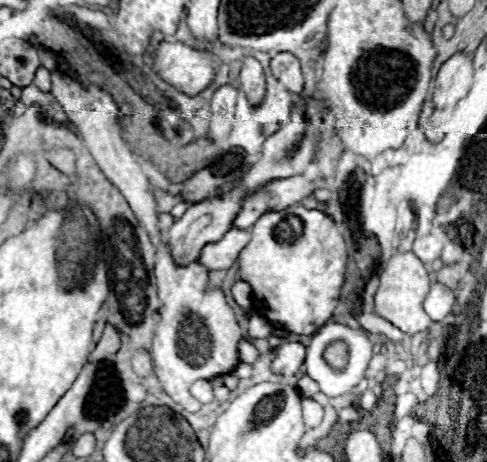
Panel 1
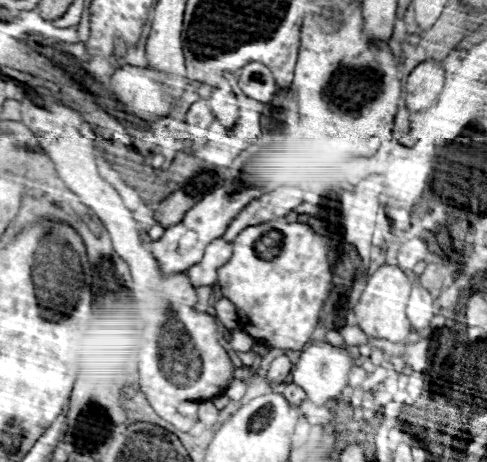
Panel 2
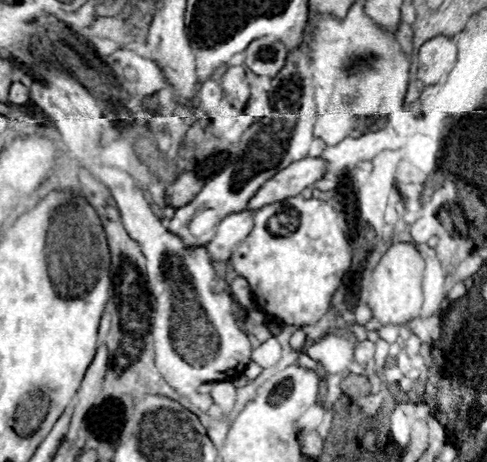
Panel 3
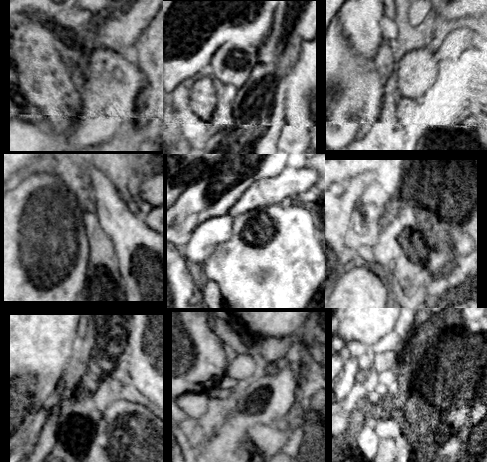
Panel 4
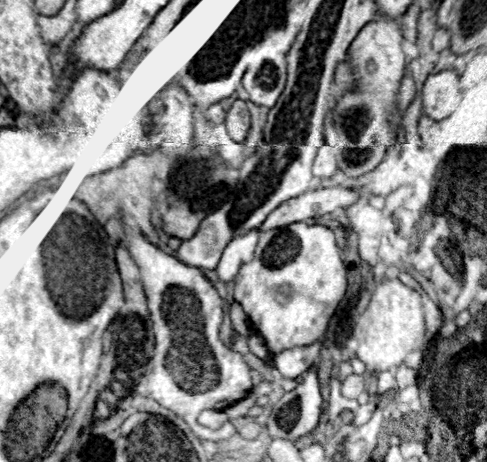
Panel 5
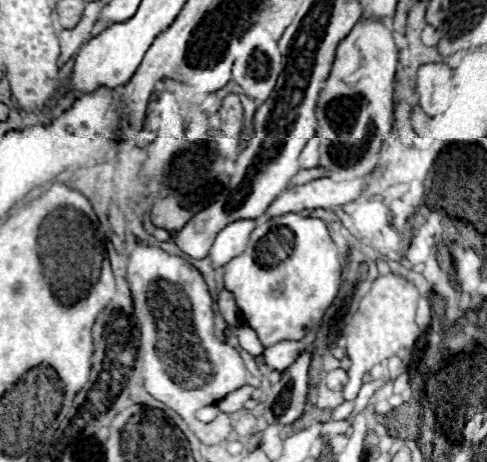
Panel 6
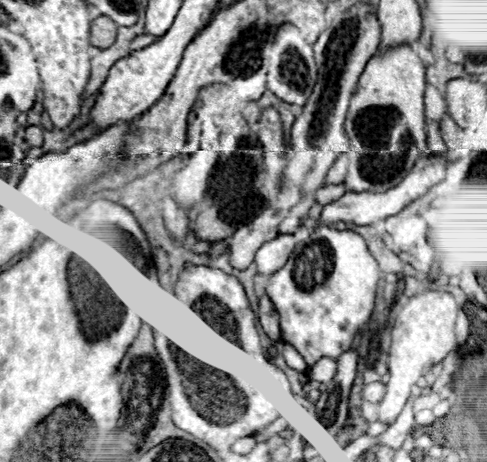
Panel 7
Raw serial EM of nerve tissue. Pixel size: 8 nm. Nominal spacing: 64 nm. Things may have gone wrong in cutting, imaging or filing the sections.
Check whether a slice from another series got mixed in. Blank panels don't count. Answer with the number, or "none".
none

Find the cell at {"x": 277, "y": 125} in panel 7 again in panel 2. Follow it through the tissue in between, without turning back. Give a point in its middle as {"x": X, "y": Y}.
{"x": 224, "y": 104}

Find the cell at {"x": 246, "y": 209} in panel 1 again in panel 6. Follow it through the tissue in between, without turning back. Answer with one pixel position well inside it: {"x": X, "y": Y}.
{"x": 323, "y": 193}

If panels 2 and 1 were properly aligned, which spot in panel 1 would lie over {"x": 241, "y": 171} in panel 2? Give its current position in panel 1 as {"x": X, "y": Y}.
{"x": 267, "y": 155}

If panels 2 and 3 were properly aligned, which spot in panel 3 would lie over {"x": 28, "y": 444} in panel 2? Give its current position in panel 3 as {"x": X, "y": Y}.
{"x": 44, "y": 426}

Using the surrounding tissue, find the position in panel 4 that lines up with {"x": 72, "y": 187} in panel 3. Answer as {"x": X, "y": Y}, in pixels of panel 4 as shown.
{"x": 48, "y": 179}

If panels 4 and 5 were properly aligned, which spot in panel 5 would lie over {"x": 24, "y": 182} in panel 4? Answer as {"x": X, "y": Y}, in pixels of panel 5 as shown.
{"x": 32, "y": 205}

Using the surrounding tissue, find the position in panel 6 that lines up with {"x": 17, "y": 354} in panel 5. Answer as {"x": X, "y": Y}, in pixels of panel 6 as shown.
{"x": 7, "y": 346}

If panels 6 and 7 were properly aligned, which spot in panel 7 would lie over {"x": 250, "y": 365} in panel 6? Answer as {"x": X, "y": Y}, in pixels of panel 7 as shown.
{"x": 293, "y": 381}

